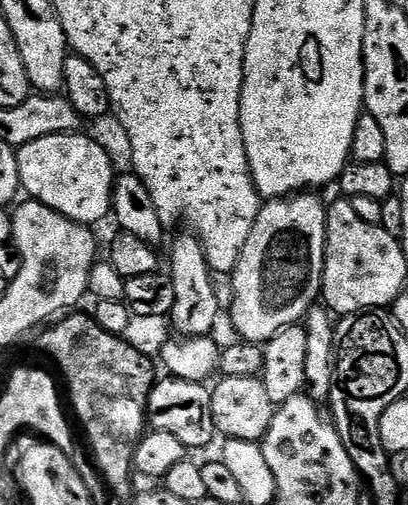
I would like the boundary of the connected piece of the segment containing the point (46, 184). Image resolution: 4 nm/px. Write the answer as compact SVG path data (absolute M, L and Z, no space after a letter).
M85 132L56 134L55 136L43 136L39 140L31 140L31 144L17 150L17 159L19 160L19 180L22 191L32 201L41 202L47 208L51 208L83 226L92 227L93 222L101 222L105 217L107 219L110 217L115 181L113 162L109 159L108 152L95 139L88 138Z

